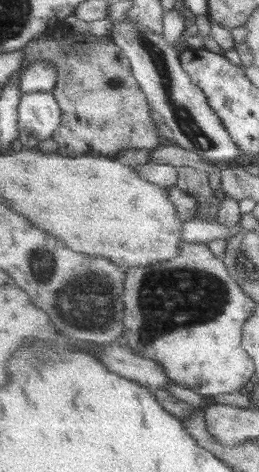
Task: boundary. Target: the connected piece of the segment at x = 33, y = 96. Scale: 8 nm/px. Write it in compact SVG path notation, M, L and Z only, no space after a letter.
M52 92L24 93L19 105L19 137L24 149L37 149L43 140L47 140L58 131L62 124L63 111Z

